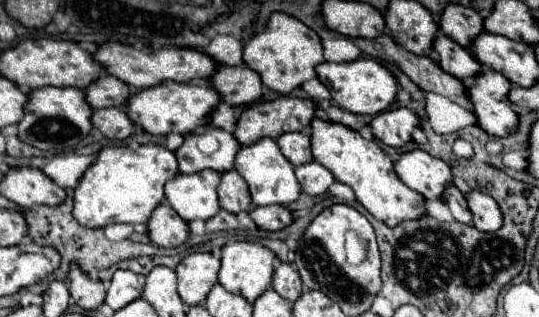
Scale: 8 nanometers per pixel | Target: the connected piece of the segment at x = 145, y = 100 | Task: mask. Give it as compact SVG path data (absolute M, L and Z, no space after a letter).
M162 81L154 87L142 89L128 97L126 113L128 117L140 125L144 131L152 135L166 135L166 133L192 133L200 125L204 125L206 115L220 103L218 93L210 85L190 85L190 83L176 83L176 81Z

